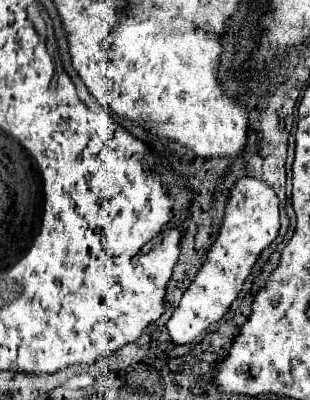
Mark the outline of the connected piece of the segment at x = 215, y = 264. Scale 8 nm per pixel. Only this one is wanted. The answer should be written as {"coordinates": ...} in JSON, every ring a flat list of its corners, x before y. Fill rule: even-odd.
{"coordinates":[[241,177,237,187,231,191,231,197,225,207,225,219,221,225,221,235,213,243,201,271,183,293,179,307,173,311,171,319,167,321,169,335,173,343,185,345,199,337,211,323,219,321,231,303,237,299,245,279,249,277,257,257,265,247,275,241,279,231,279,207,277,195,273,189,261,181,251,177]]}

